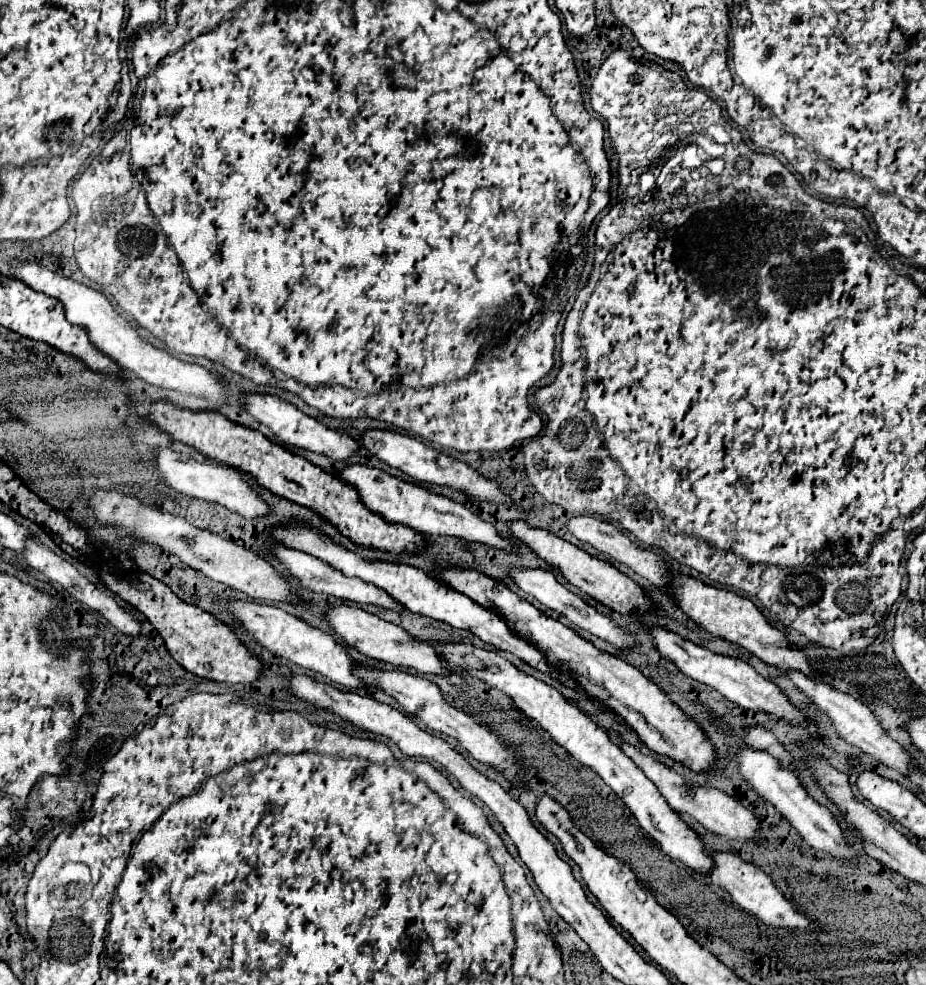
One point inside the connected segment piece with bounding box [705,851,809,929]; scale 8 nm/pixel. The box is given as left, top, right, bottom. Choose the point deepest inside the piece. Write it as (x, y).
(753, 890)

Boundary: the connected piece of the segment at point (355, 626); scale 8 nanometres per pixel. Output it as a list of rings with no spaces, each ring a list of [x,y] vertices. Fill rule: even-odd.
[[[333,605],[327,609],[325,613],[325,621],[329,623],[329,627],[335,631],[337,637],[341,637],[349,647],[357,649],[359,653],[377,659],[377,661],[387,661],[393,665],[403,665],[403,667],[411,667],[415,671],[419,671],[421,675],[425,673],[439,673],[445,675],[445,665],[441,663],[441,659],[435,655],[435,651],[429,647],[429,643],[415,643],[415,639],[403,631],[401,627],[383,621],[381,617],[367,613],[355,605]]]

